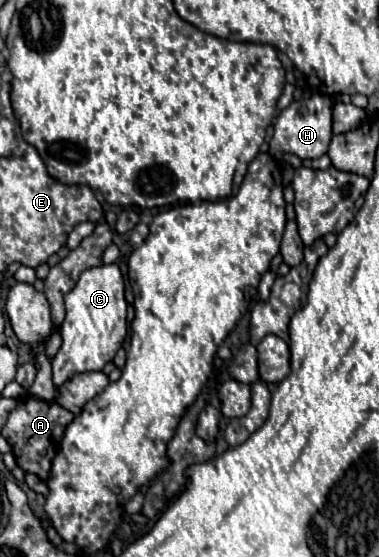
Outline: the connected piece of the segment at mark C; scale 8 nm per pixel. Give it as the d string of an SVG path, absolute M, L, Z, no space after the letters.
M104 264L86 270L84 274L80 274L78 284L66 294L64 300L66 300L66 318L60 326L62 346L56 358L52 360L56 386L60 386L76 372L102 370L122 348L122 342L128 334L128 320L126 320L128 304L124 298L124 276L118 264Z

